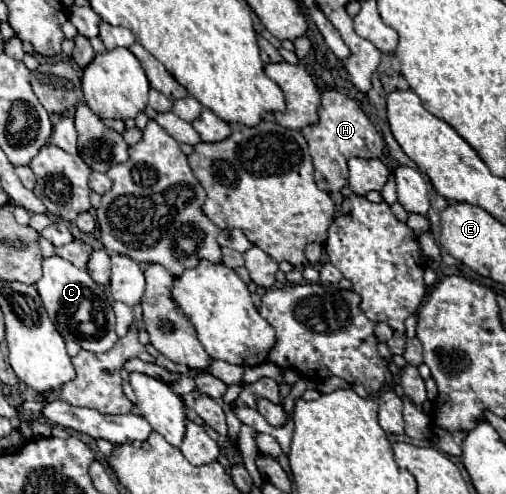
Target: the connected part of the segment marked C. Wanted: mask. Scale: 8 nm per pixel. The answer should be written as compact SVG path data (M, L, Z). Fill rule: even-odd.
M54 255L42 261L42 279L36 283L40 299L46 307L50 321L62 333L64 339L76 339L82 349L102 353L108 351L118 335L116 335L116 315L108 301L106 291L94 283L86 269L74 267L70 261ZM88 313L88 315L86 315Z

